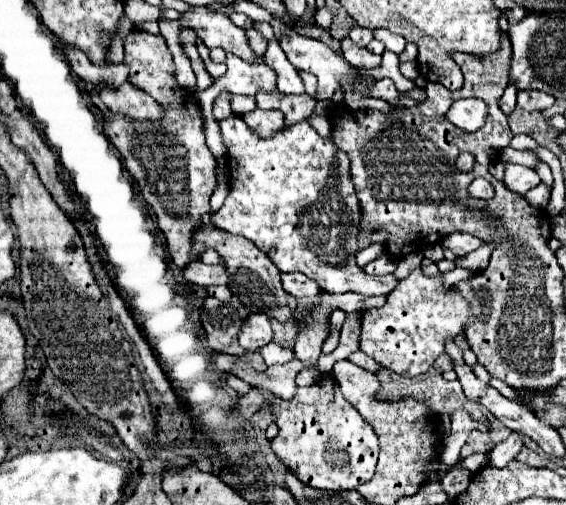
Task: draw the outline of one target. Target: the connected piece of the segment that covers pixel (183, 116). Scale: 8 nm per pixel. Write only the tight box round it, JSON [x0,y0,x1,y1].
[104,31,216,269]

